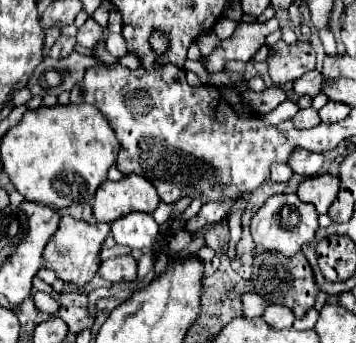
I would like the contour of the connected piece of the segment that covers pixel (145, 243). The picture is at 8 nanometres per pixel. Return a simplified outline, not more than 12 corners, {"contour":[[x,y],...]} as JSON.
{"contour":[[151,214],[111,224],[115,244],[147,252],[159,238]]}

